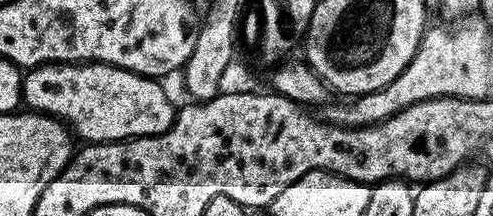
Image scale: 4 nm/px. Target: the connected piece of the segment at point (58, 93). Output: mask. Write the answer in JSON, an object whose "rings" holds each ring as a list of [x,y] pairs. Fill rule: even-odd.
{"rings":[[[52,62],[23,73],[22,101],[33,113],[48,114],[66,123],[77,137],[79,134],[83,138],[83,143],[124,142],[132,138],[154,138],[174,126],[176,105],[162,85],[159,79],[146,78],[143,74],[103,62]]]}

